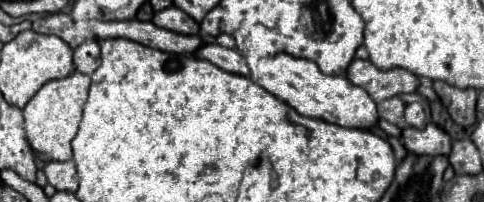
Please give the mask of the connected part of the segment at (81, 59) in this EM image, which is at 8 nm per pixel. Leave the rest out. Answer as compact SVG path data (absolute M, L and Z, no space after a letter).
M86 40L74 50L76 70L82 74L92 74L100 64L100 44L98 40Z

